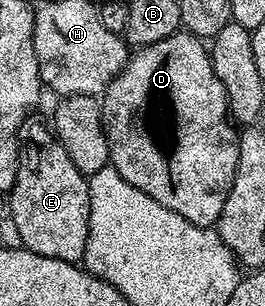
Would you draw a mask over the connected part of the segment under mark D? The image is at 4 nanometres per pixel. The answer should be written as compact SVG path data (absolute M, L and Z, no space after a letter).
M177 32L166 36L166 40L158 40L158 44L139 47L129 57L128 63L120 69L119 76L108 86L107 90L103 91L102 113L104 116L104 131L108 137L110 165L119 172L122 180L134 184L134 188L138 188L142 192L146 192L146 196L158 200L158 204L178 212L178 216L190 220L190 224L209 228L215 227L216 222L220 219L222 204L226 204L226 196L232 187L234 172L238 168L240 140L237 127L230 121L228 97L222 88L222 80L218 80L218 76L212 67L212 55L209 47L201 39L197 38L196 35L187 32Z

